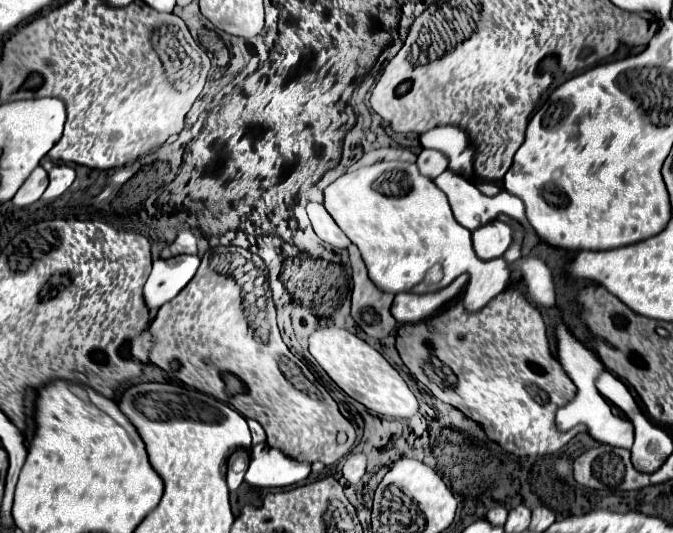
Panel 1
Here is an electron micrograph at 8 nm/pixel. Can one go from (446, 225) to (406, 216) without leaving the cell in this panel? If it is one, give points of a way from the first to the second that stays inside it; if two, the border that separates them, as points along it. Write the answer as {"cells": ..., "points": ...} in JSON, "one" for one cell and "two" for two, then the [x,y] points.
{"cells":"one","points":[[425,211]]}

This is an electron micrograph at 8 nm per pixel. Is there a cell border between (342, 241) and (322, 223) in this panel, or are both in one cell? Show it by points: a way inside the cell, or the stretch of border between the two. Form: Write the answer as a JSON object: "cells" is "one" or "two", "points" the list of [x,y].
{"cells":"one","points":[[330,234]]}

